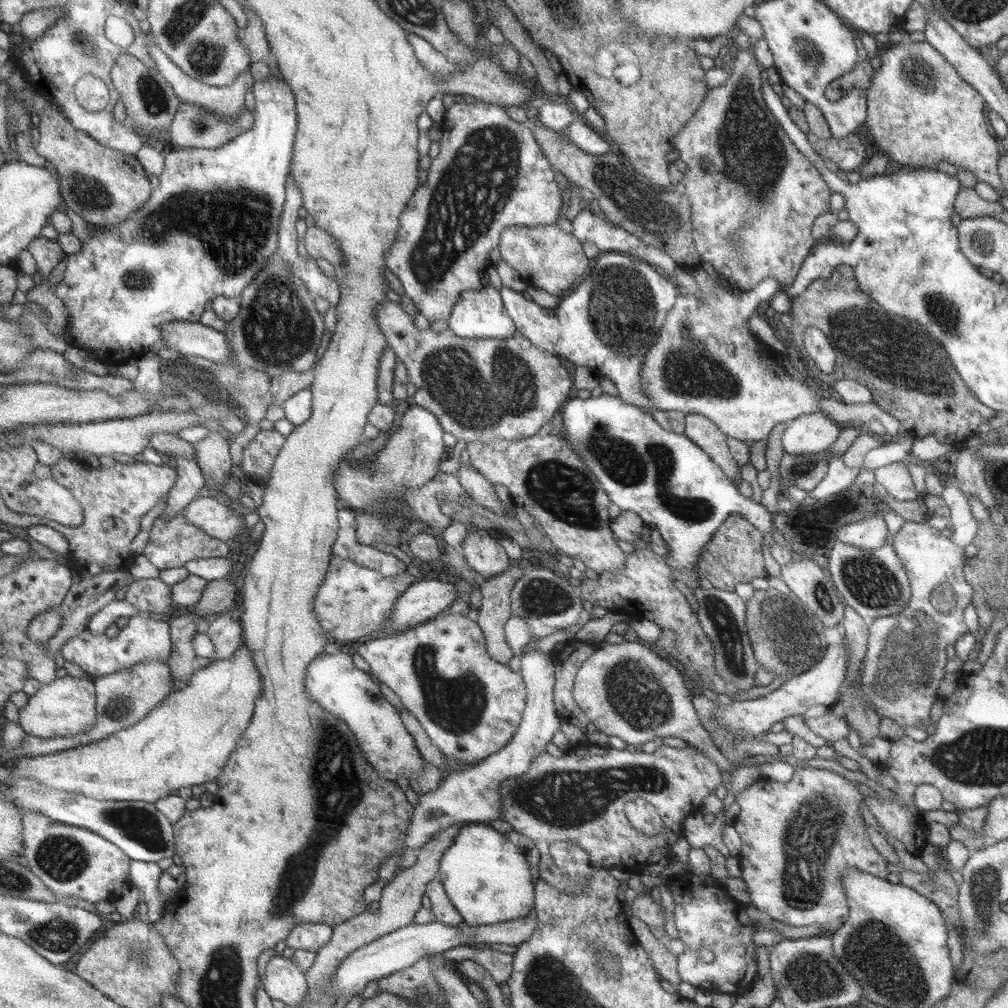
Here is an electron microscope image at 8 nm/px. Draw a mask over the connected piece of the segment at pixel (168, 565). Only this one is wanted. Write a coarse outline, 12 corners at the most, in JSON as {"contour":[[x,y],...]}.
{"contour":[[182,511],[158,517],[142,551],[160,571],[226,557]]}

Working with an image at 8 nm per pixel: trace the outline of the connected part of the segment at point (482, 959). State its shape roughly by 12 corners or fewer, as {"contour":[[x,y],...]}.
{"contour":[[468,945],[444,950],[446,959],[482,964],[499,984],[512,974],[514,954]]}

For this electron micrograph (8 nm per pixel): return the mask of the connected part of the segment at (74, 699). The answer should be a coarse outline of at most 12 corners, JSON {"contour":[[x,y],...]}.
{"contour":[[95,681],[39,684],[19,722],[28,735],[84,734],[99,714]]}

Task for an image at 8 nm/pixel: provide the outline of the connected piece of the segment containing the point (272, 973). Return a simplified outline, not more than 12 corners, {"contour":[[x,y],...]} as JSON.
{"contour":[[278,955],[266,966],[261,985],[274,1000],[303,1002],[306,973]]}

